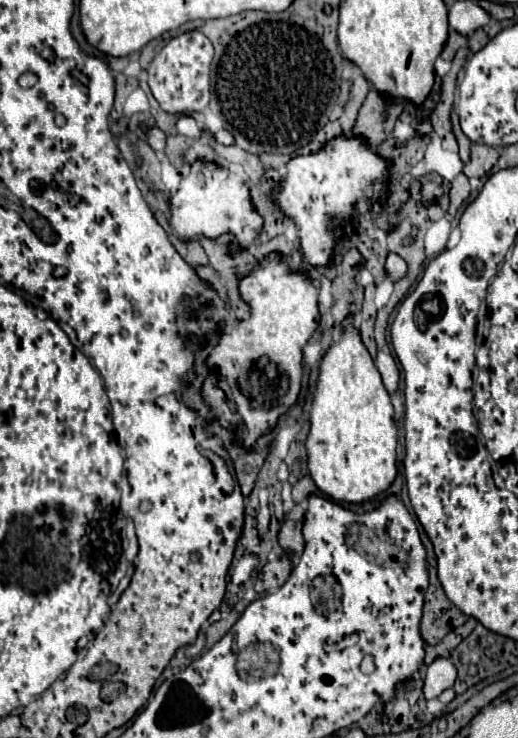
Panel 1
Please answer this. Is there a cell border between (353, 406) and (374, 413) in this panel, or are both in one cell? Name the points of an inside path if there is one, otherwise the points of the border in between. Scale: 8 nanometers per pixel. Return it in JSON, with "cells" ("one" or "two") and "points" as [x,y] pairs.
{"cells":"one","points":[[363,412]]}

